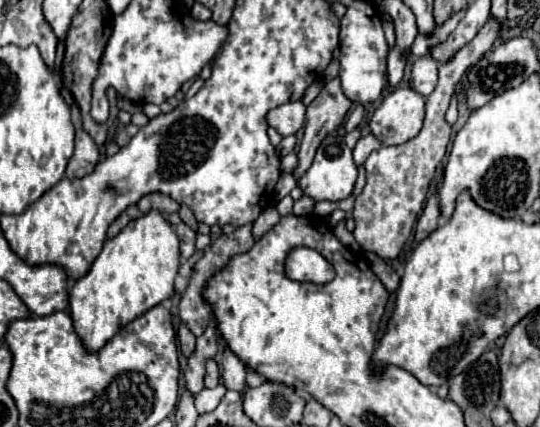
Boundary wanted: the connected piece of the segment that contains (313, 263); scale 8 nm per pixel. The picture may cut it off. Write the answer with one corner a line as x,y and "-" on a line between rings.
292,248
286,258
286,276
296,282
326,284
334,278
332,264
312,248

